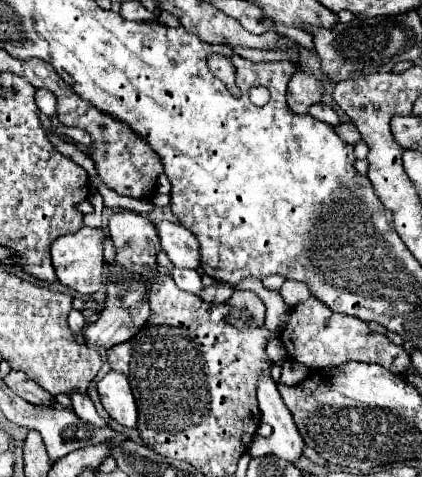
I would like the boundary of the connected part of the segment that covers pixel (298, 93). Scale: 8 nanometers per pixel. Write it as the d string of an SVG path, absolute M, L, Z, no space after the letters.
M300 68L292 76L288 84L288 106L296 114L306 114L312 104L322 102L322 96L324 96L324 84L322 80L318 80L316 74L310 74L304 68Z

